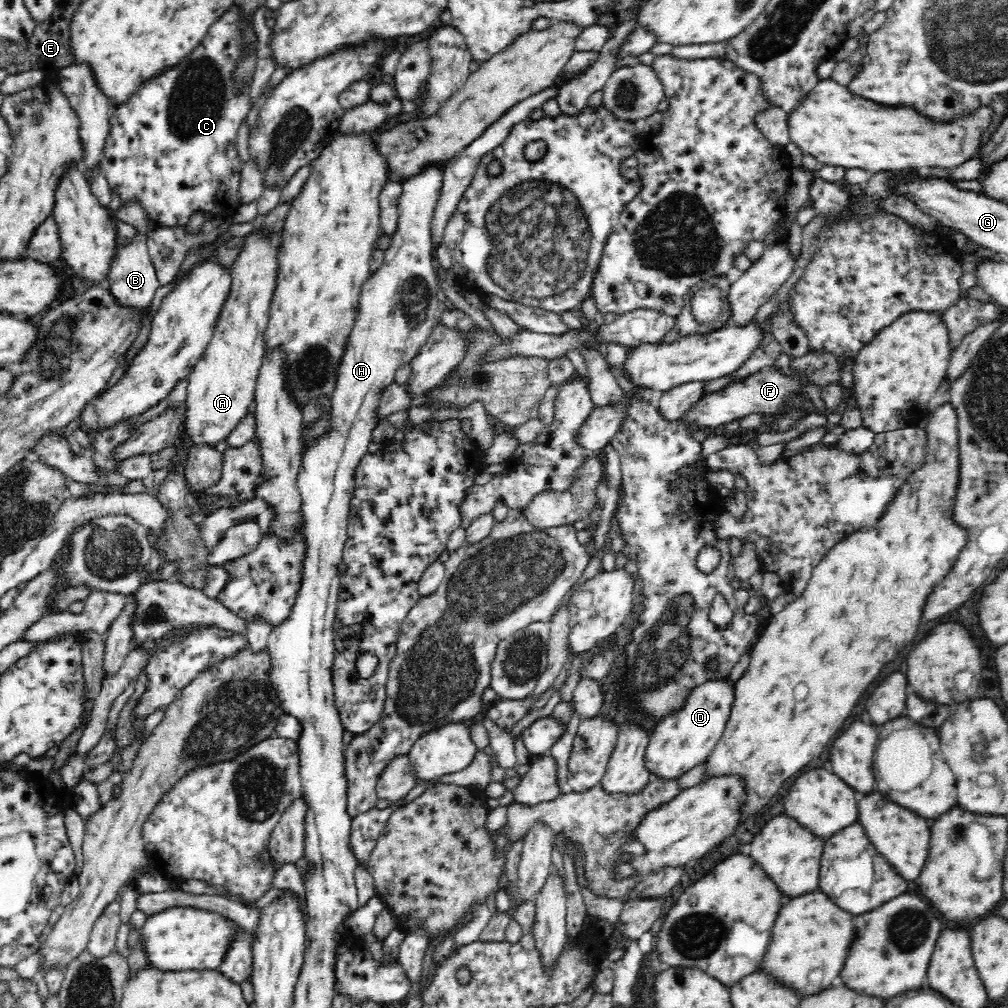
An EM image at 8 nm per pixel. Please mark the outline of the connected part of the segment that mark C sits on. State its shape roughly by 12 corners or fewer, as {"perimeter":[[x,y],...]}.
{"perimeter":[[235,5],[113,107],[102,175],[152,226],[232,217]]}

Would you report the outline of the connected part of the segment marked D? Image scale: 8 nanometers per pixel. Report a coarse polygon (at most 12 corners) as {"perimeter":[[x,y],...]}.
{"perimeter":[[728,675],[694,686],[653,724],[652,774],[707,760],[734,704]]}

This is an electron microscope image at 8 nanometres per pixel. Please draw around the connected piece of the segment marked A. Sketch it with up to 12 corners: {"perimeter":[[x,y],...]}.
{"perimeter":[[280,233],[247,236],[187,378],[183,430],[227,440],[255,401]]}

